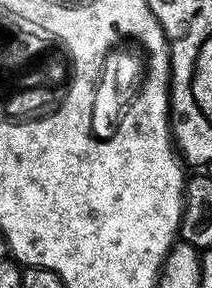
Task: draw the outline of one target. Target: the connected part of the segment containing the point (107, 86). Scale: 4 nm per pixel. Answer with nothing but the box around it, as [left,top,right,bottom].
[88,35,152,143]

